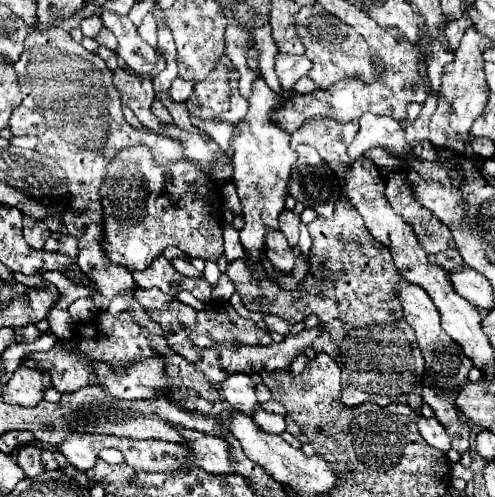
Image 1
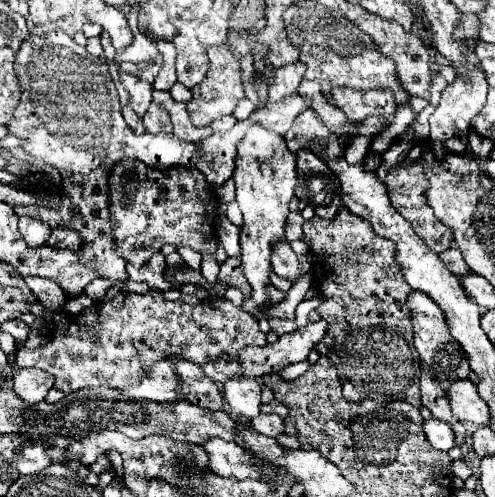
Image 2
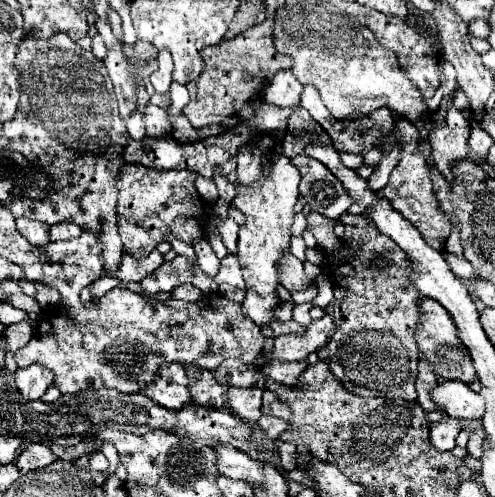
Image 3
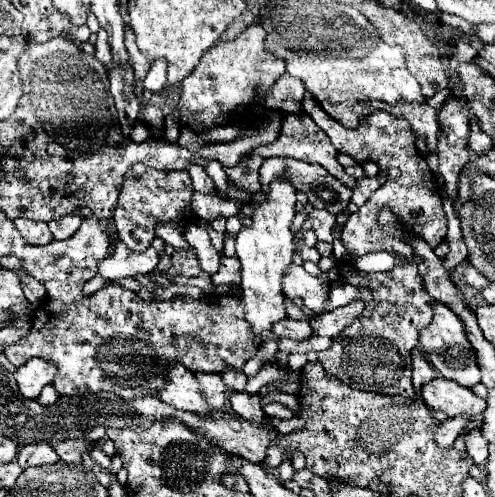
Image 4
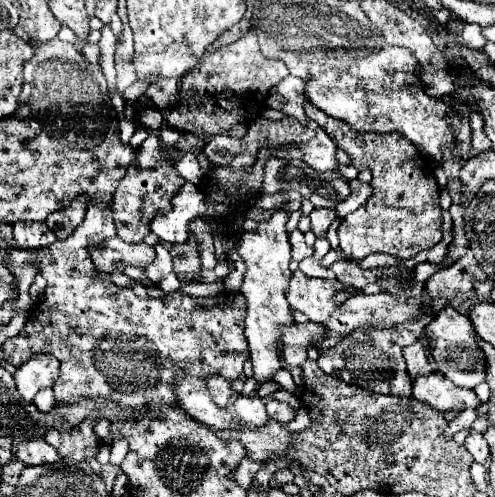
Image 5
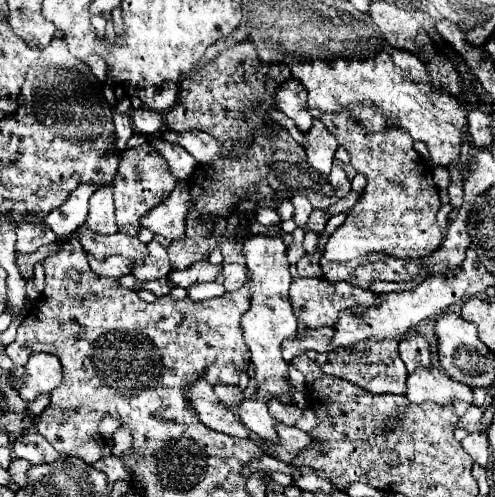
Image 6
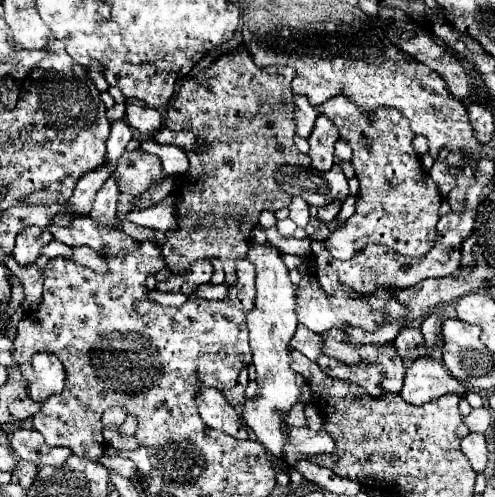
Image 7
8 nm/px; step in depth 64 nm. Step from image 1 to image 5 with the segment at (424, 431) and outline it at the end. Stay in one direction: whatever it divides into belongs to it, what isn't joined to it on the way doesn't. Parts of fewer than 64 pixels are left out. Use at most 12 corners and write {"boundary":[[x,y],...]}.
{"boundary":[[466,408],[444,428],[444,438],[470,428],[478,418],[474,408]]}

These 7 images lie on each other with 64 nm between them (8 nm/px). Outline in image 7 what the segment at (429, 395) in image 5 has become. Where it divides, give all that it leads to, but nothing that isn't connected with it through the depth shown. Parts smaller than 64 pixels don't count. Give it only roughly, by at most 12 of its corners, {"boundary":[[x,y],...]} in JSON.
{"boundary":[[432,358],[406,368],[400,396],[424,404],[446,394],[466,396],[464,384]]}

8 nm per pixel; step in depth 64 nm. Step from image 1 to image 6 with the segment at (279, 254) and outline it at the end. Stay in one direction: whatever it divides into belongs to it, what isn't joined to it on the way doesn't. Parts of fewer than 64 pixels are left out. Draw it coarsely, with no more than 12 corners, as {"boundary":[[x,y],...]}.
{"boundary":[[294,276],[288,298],[306,326],[334,326],[376,294],[348,282]]}

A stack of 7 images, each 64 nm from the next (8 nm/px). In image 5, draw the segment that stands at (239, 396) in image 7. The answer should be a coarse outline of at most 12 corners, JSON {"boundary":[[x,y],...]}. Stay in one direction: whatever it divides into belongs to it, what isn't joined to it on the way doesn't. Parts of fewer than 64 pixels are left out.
{"boundary":[[208,376],[212,400],[222,406],[236,400],[236,392],[222,376]]}

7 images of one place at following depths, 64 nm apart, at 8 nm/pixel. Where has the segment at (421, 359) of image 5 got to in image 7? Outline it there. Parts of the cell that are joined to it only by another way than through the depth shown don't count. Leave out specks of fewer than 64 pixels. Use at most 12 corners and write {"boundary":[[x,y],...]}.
{"boundary":[[414,326],[404,328],[394,340],[406,366],[424,356],[414,348],[424,344],[424,336]]}

